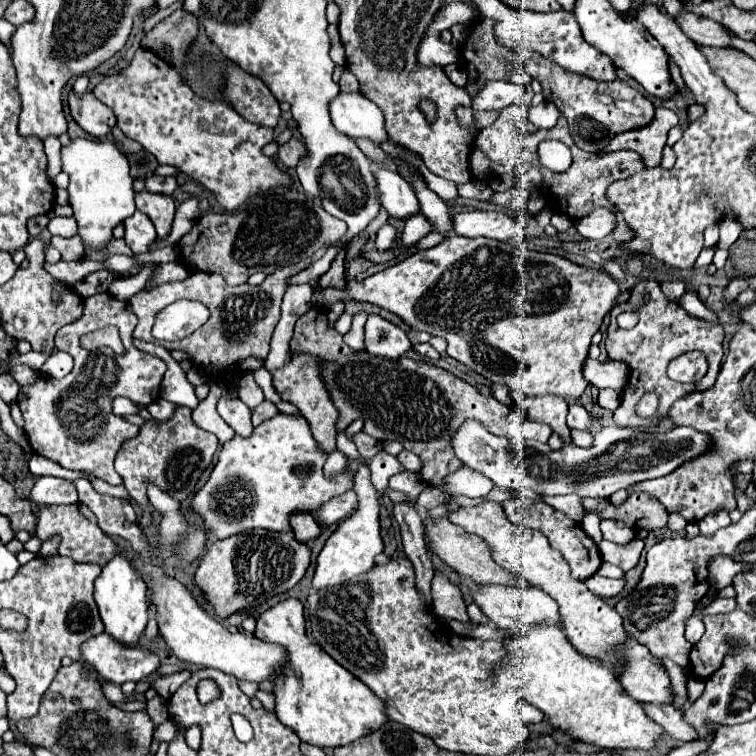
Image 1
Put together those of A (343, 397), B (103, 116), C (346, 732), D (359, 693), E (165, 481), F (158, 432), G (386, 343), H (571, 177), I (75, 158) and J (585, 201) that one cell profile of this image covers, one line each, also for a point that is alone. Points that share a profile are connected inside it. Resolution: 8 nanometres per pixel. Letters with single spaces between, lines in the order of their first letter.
A
B
C D
E F
G
H J
I

